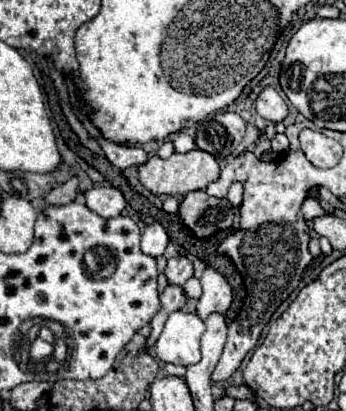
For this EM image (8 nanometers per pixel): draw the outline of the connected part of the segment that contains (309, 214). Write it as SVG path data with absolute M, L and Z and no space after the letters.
M308 197L308 199L304 199L304 203L302 203L302 215L304 215L304 219L314 219L314 217L318 217L318 215L326 215L326 211L320 207L318 199Z

